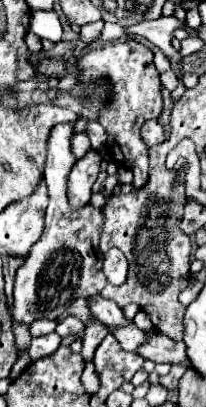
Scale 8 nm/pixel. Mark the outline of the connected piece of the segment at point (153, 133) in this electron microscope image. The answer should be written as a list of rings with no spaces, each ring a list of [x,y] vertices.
[[[145,121],[145,125],[143,125],[143,129],[141,129],[141,137],[143,137],[143,141],[145,141],[145,145],[147,147],[153,147],[153,145],[159,145],[159,143],[163,143],[163,127],[157,123],[157,121]]]

